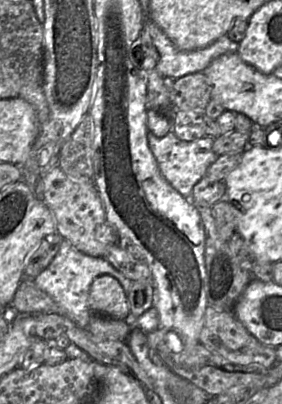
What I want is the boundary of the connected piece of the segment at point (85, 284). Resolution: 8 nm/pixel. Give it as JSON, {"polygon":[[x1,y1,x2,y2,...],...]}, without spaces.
{"polygon":[[63,239,51,263,33,281,39,289,47,293,57,303,62,313,78,327,88,328,92,317,88,303,90,286,96,277,106,274,117,279,126,294,129,292,131,281,105,258,86,255,77,250,70,241]]}

